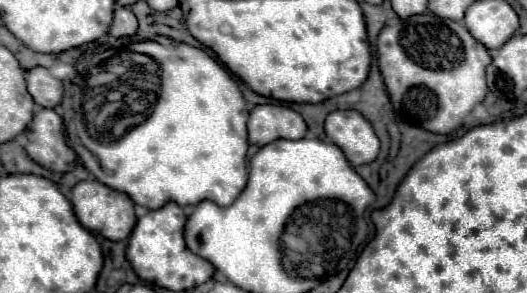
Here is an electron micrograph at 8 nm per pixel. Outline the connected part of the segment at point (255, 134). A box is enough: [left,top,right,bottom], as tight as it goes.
[248,103,306,147]

